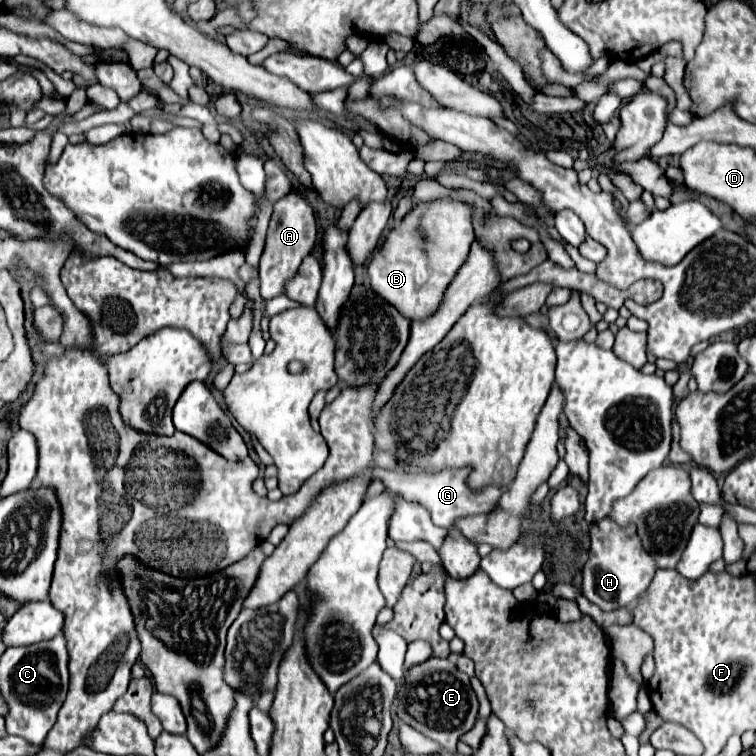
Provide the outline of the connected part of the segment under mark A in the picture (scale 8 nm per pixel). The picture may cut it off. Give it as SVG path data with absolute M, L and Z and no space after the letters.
M286 194L274 202L274 214L270 218L266 246L260 256L260 294L262 298L274 298L284 294L286 282L294 278L302 260L316 244L316 220L312 206L300 194Z

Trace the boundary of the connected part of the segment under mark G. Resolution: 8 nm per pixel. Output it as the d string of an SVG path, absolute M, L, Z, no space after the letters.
M378 468L374 472L376 478L380 478L390 490L400 492L406 500L422 504L430 516L432 522L440 528L450 528L458 518L466 518L466 516L476 516L482 512L492 512L498 506L498 500L502 496L502 488L498 486L484 486L480 490L474 490L468 486L468 474L472 472L472 468L460 468L460 470L440 470L434 474L406 474L402 470L384 470Z

